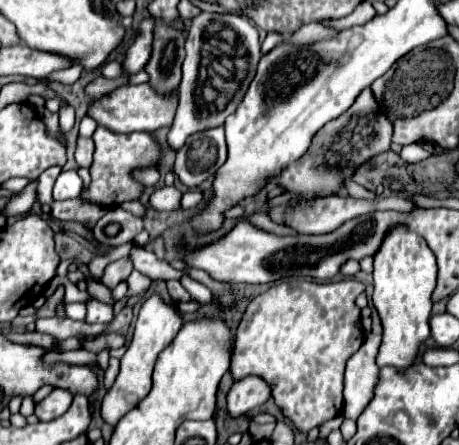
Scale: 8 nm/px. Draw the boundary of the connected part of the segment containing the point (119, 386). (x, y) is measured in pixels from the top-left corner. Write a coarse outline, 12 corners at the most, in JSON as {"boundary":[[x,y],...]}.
{"boundary":[[158,294],[144,300],[116,382],[102,398],[106,424],[138,406],[158,354],[182,318]]}

